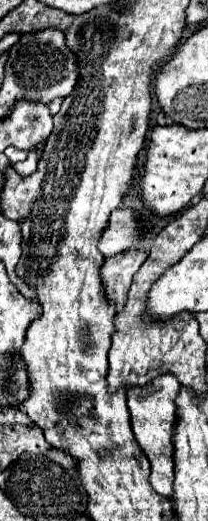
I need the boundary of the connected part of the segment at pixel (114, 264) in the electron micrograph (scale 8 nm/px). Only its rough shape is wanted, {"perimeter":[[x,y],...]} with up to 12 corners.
{"perimeter":[[126,250],[106,258],[102,280],[116,312],[124,310],[132,276],[146,252]]}

